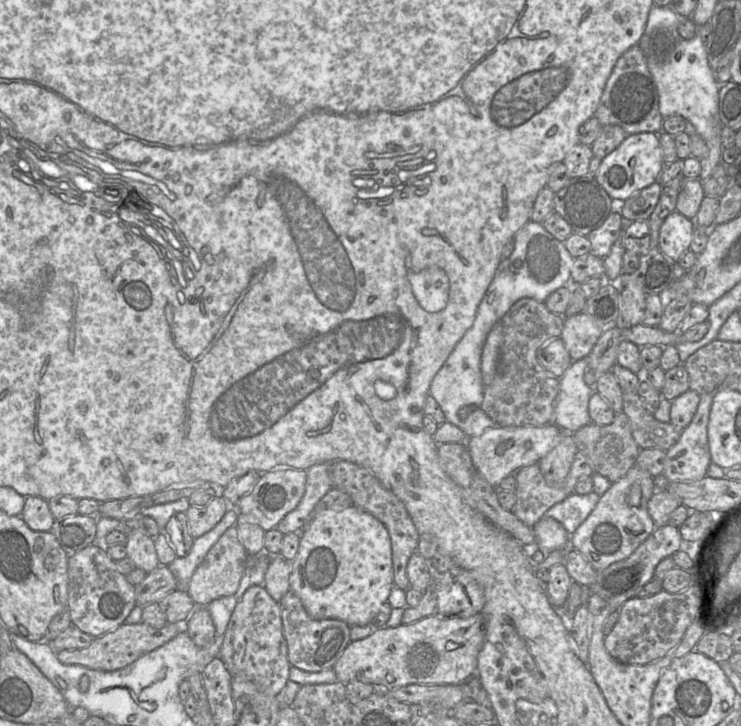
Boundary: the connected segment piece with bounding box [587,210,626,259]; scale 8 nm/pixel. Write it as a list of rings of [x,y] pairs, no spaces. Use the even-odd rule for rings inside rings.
[[[613,210],[598,228],[587,235],[591,243],[591,253],[604,259],[616,239],[623,233],[625,225],[626,221],[619,210]]]

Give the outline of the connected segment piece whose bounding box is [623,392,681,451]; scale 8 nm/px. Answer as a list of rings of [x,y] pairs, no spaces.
[[[623,392],[623,412],[630,421],[633,438],[640,449],[667,451],[680,438],[681,430],[670,422],[658,421],[646,410],[637,392]]]

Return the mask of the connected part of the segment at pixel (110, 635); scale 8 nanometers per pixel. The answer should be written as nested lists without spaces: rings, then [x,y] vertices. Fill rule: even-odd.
[[[143,622],[137,624],[123,623],[114,630],[94,638],[92,643],[82,649],[57,651],[57,658],[67,665],[82,665],[84,667],[114,671],[122,669],[137,660],[141,655],[151,652],[173,639],[183,629],[182,624],[167,623],[161,628],[155,628]]]

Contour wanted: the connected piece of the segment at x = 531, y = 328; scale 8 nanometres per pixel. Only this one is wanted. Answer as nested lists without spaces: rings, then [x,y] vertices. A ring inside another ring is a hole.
[[[521,298],[510,307],[500,323],[500,357],[492,382],[484,387],[482,410],[496,423],[496,427],[539,427],[554,424],[554,407],[560,378],[541,366],[536,350],[544,342],[560,337],[564,317],[551,312],[542,301]]]

